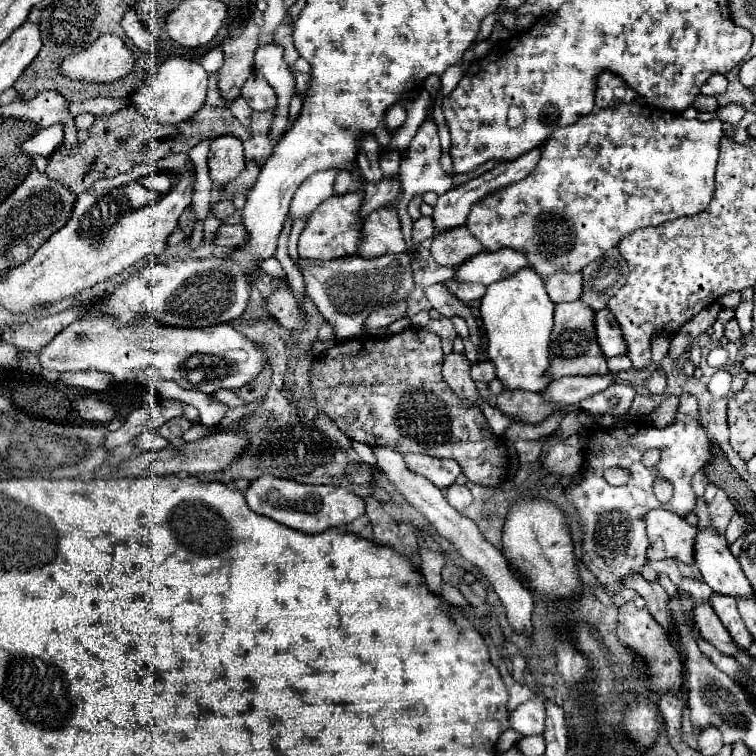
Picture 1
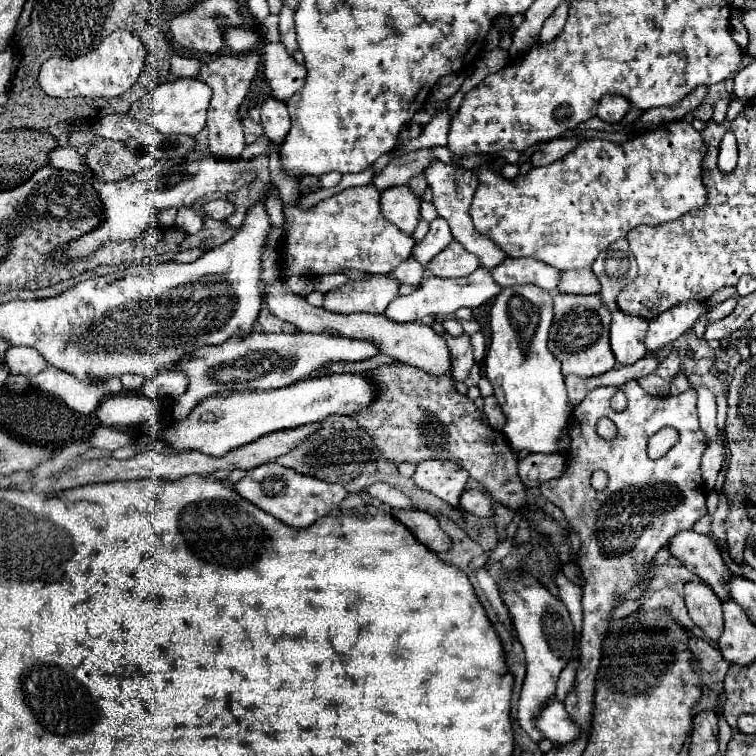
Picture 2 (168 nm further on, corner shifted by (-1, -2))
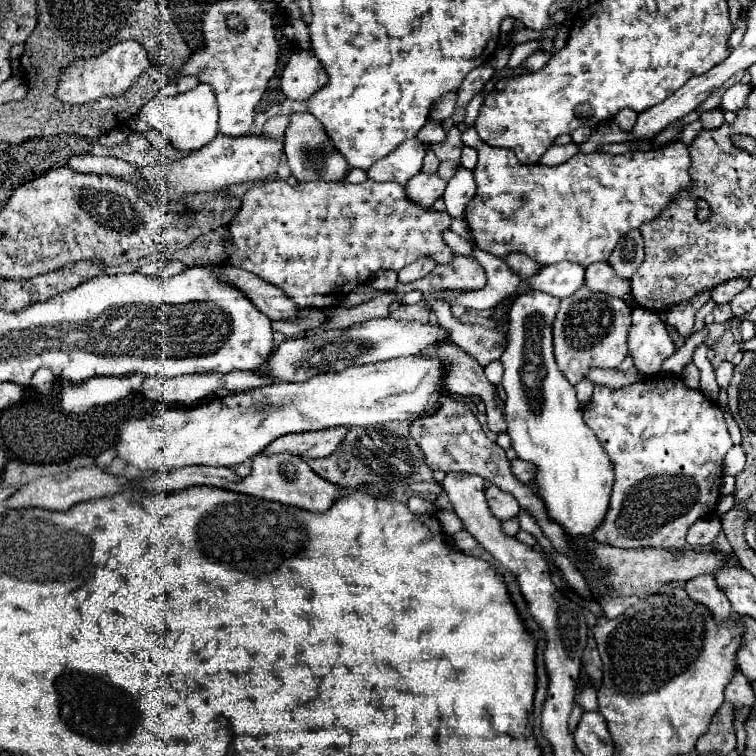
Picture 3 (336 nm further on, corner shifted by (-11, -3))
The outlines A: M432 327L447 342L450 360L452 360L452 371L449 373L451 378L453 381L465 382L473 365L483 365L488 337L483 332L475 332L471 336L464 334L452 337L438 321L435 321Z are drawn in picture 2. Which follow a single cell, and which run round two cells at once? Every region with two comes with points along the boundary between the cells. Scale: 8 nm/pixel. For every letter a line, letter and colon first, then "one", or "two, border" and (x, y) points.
A: two, border (470, 336), (469, 342), (476, 363)

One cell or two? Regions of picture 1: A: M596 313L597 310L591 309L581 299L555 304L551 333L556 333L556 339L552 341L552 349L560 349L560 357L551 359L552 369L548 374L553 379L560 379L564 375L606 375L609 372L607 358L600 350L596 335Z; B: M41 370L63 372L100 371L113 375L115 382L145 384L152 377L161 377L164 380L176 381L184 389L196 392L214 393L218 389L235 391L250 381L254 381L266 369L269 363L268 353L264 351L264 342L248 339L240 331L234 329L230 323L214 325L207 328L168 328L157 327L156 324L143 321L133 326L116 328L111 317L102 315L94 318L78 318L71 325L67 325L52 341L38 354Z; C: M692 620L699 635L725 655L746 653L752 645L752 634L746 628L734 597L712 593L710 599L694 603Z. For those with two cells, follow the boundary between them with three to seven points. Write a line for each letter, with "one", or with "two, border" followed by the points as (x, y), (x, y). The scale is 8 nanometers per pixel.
A: one
B: one
C: two, border (709, 600), (709, 604), (723, 624), (731, 640), (738, 647), (745, 650)

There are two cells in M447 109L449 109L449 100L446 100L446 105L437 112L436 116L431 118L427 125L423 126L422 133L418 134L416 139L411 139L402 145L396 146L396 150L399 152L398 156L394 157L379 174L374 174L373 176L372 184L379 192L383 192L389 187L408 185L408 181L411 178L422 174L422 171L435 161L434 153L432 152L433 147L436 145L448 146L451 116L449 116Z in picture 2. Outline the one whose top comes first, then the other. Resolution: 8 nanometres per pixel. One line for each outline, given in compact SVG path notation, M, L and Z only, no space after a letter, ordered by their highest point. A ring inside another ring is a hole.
M446 100L446 105L437 112L436 116L431 118L427 125L423 126L422 133L418 134L416 139L396 146L397 152L404 154L418 149L433 148L436 145L448 146L451 116L447 109L449 109L449 100Z
M432 148L399 153L379 174L374 174L372 184L379 192L389 187L408 185L411 178L422 174L422 171L435 161L433 155Z

